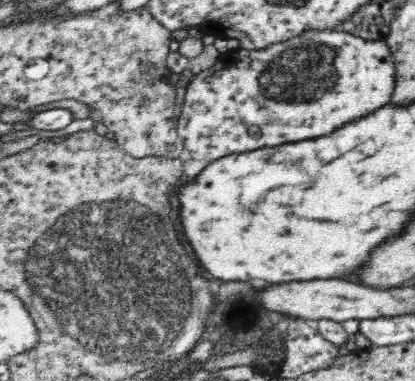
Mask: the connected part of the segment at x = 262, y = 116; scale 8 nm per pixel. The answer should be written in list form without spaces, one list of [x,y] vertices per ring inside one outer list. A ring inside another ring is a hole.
[[[307,29],[301,34],[284,40],[284,42],[276,42],[276,44],[272,44],[266,48],[260,48],[260,50],[238,48],[228,51],[226,54],[220,53],[214,66],[200,72],[200,74],[194,75],[194,78],[190,84],[188,84],[185,92],[182,112],[180,116],[177,117],[177,133],[183,140],[183,151],[180,153],[179,158],[183,162],[186,176],[188,176],[188,178],[194,178],[194,176],[196,176],[202,168],[206,168],[212,160],[222,158],[222,156],[228,154],[236,152],[244,153],[246,150],[256,150],[256,148],[264,148],[264,146],[278,146],[278,144],[282,144],[282,142],[298,142],[298,140],[310,140],[310,138],[326,136],[326,134],[334,132],[336,128],[340,128],[342,124],[346,124],[346,122],[350,122],[350,120],[356,120],[356,118],[362,118],[362,116],[366,116],[374,110],[386,106],[386,104],[389,103],[392,91],[395,87],[394,59],[385,41],[368,41],[363,38],[358,38],[354,34],[348,34],[338,30]]]

